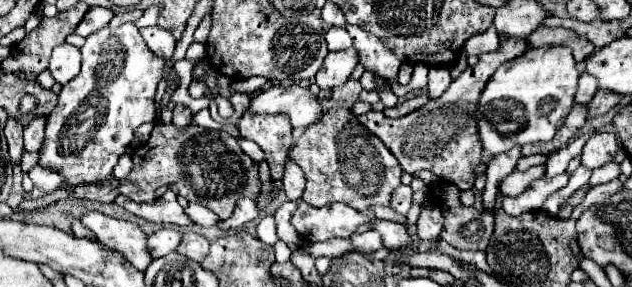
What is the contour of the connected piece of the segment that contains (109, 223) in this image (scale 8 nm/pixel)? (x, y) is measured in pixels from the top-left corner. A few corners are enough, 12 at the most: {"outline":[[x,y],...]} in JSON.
{"outline":[[89,211],[81,223],[139,271],[153,261],[137,223]]}

